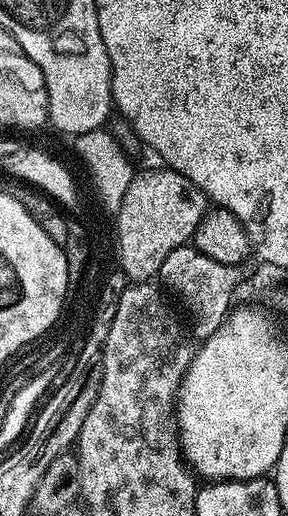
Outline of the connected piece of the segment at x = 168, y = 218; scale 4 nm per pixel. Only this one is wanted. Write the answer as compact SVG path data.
M167 166L152 168L149 172L137 171L126 190L121 208L115 213L118 218L118 230L121 232L121 247L124 252L124 266L132 276L143 277L146 281L159 277L160 267L172 250L187 245L196 233L198 222L208 211L210 201L208 195L194 182L190 182L182 174Z

